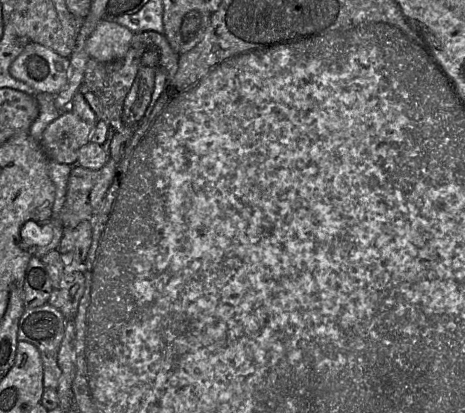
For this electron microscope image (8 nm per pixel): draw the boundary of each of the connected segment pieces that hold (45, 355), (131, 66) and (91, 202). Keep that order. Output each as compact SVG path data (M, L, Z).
M49 303L25 308L18 329L18 340L37 347L43 364L43 384L57 389L62 375L58 354L65 335L67 318Z
M155 31L136 33L123 58L108 62L90 58L83 83L98 98L105 121L114 131L132 136L147 121L158 98L173 80L179 57L163 34Z
M112 159L100 169L72 166L66 200L59 214L64 228L90 221L100 210L117 173L117 162Z

